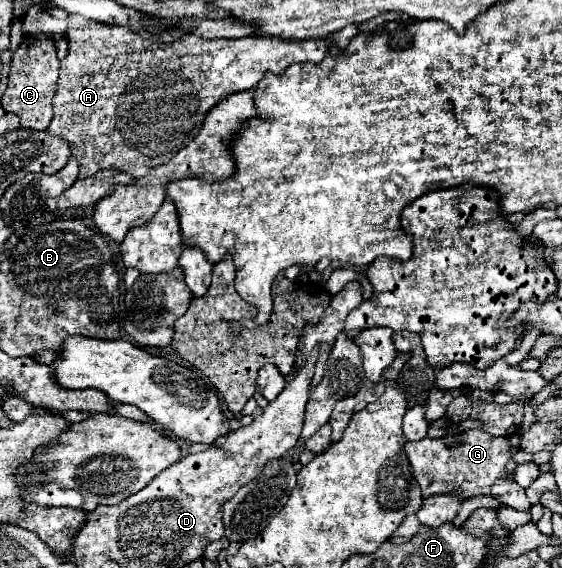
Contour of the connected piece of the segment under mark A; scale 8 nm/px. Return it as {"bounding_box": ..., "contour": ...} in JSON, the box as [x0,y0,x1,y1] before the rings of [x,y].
{"bounding_box":[48,20,328,180],"contour":[[[94,20],[70,24],[66,40],[68,54],[58,68],[48,132],[70,142],[72,156],[80,166],[80,178],[88,178],[110,168],[128,172],[136,180],[142,178],[152,166],[168,162],[178,150],[182,150],[182,146],[186,146],[186,142],[196,138],[204,116],[222,98],[258,86],[266,72],[280,74],[292,64],[322,62],[328,50],[324,38],[302,42],[278,42],[276,38],[254,36],[238,40],[204,40],[194,34],[186,34],[172,44],[166,44],[160,38],[144,38],[130,28],[106,26]]]}

